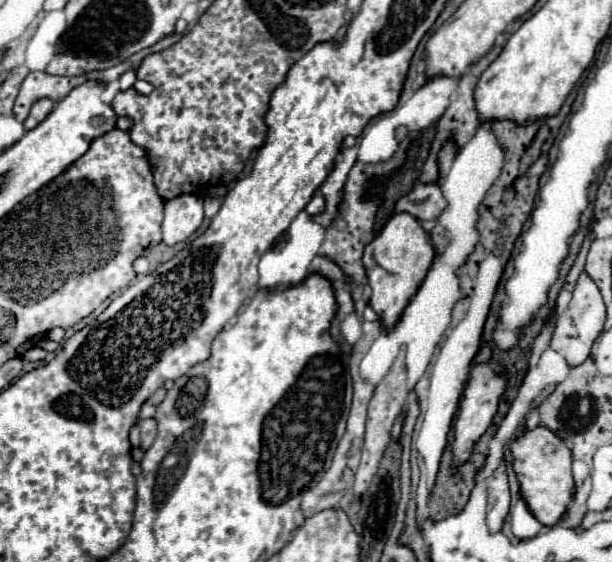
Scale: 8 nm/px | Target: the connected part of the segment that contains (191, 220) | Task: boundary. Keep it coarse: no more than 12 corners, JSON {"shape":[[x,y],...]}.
{"shape":[[201,195],[165,203],[163,243],[175,245],[203,221]]}

